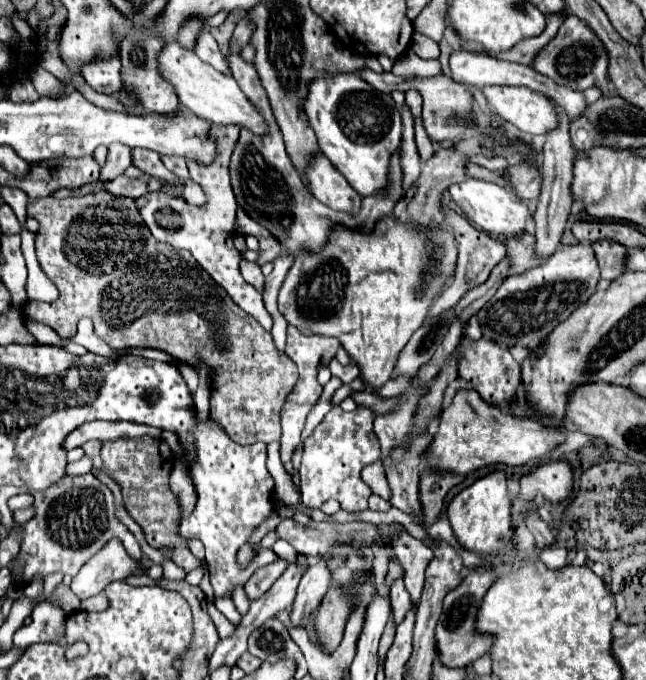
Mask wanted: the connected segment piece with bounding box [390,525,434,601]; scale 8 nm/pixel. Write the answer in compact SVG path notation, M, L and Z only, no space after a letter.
M390 525L390 531L400 531L398 537L394 537L392 545L396 551L396 559L400 561L400 565L404 565L406 571L404 575L406 589L412 595L412 601L418 601L424 589L424 579L426 579L424 573L434 557L434 551L424 541L408 535L400 525Z

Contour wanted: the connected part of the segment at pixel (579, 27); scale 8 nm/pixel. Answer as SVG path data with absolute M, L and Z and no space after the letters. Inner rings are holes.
M568 15L558 35L538 53L532 67L542 75L548 75L554 83L570 87L574 91L584 91L586 87L598 87L602 91L602 97L614 95L614 91L610 91L610 77L608 77L608 49L590 29L590 25L574 15Z

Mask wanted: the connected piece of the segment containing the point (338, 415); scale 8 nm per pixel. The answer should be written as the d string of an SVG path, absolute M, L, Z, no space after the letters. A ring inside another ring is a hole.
M332 407L316 431L304 441L300 465L302 505L318 509L326 499L336 499L344 511L364 511L368 507L368 497L372 491L360 479L360 471L378 461L382 455L378 437L372 431L372 421L374 413L370 409L358 407L356 411L346 413L340 407Z

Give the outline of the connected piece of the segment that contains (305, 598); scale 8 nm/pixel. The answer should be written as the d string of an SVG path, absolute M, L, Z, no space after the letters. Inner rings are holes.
M324 557L312 561L308 571L304 573L296 601L292 605L292 623L294 625L306 625L310 613L314 613L324 597L324 593L330 589L332 583L332 571Z

